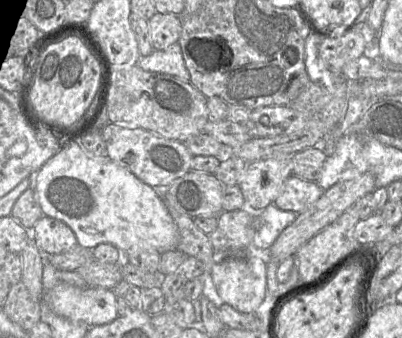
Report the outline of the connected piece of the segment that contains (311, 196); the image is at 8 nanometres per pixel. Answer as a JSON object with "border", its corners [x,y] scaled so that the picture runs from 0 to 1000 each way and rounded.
{"border":[[[724,518],[709,536],[679,604],[699,621],[744,633],[779,607],[803,568],[784,536],[764,536]]]}

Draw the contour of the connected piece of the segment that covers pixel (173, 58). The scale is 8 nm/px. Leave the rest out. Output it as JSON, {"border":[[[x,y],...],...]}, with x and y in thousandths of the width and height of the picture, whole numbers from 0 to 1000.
{"border":[[[443,127],[408,148],[383,148],[363,169],[351,166],[341,192],[371,213],[415,219],[455,240],[473,240],[473,219]]]}

